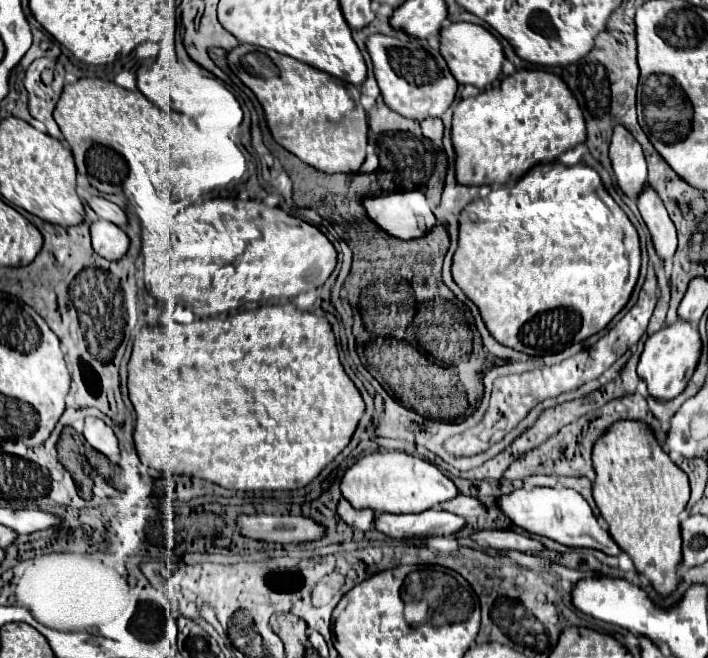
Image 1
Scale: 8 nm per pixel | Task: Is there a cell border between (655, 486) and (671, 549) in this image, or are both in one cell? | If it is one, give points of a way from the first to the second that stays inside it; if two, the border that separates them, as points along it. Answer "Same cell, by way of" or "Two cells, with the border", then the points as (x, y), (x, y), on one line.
Same cell, by way of (668, 519)

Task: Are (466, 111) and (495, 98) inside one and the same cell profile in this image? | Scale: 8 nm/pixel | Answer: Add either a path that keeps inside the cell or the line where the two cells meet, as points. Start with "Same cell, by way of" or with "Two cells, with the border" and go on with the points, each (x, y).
Same cell, by way of (488, 109)

